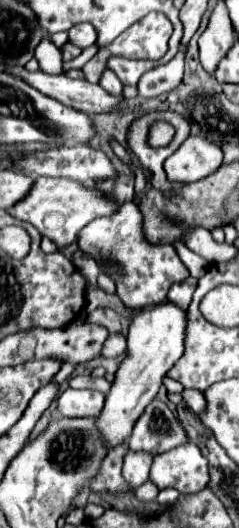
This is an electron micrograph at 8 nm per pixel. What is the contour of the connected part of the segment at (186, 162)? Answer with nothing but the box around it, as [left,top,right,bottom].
[164,136,222,182]

